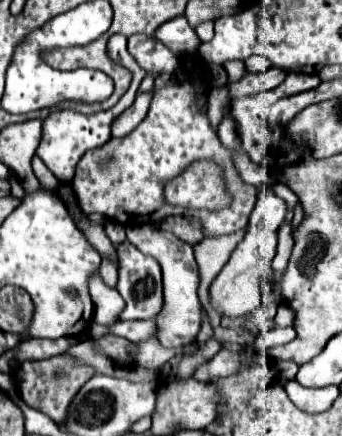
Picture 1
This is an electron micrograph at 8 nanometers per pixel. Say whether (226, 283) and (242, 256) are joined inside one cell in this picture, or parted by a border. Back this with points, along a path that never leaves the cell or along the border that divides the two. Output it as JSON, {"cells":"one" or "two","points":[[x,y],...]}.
{"cells":"one","points":[[230,270]]}

